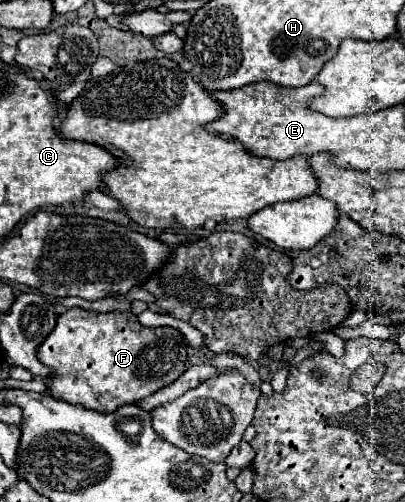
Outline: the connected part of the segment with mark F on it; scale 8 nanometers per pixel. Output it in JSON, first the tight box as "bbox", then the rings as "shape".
{"bbox":[38,307,188,411],"shape":[[[72,307],[58,317],[56,327],[38,347],[38,359],[44,365],[54,365],[54,375],[48,379],[48,395],[56,401],[84,405],[86,409],[116,411],[122,405],[138,403],[148,395],[174,383],[188,367],[188,353],[184,347],[184,335],[172,327],[144,327],[130,311],[96,313],[80,307]]]}

